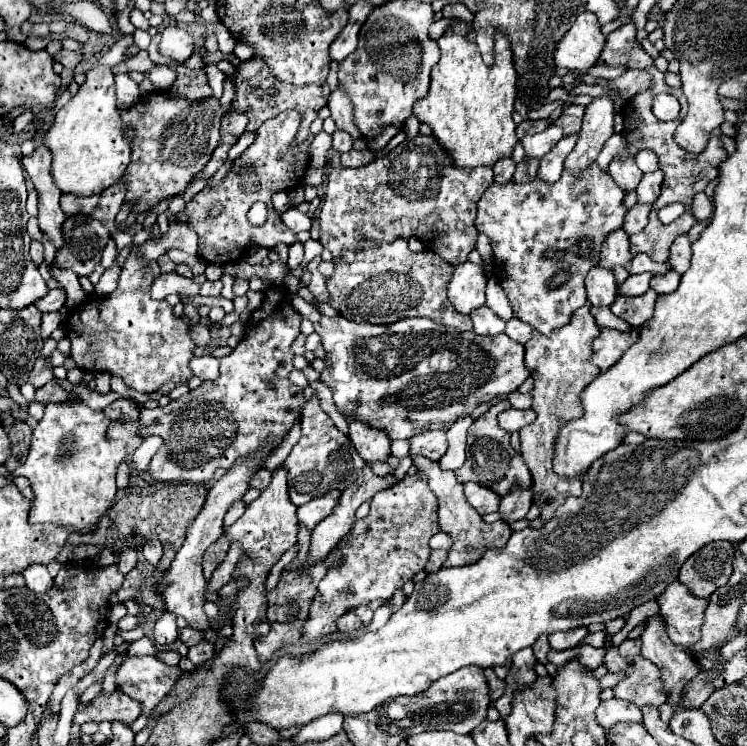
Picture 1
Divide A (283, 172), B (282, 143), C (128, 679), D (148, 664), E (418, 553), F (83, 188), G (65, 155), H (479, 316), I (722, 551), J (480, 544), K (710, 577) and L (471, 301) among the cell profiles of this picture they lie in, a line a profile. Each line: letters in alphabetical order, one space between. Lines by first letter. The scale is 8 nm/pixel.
A B
C D
E
F G
H
I K
J
L

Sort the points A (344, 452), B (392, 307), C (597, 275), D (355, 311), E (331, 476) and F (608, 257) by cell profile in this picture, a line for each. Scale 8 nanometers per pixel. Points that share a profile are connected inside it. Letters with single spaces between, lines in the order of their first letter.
A E
B D
C
F

